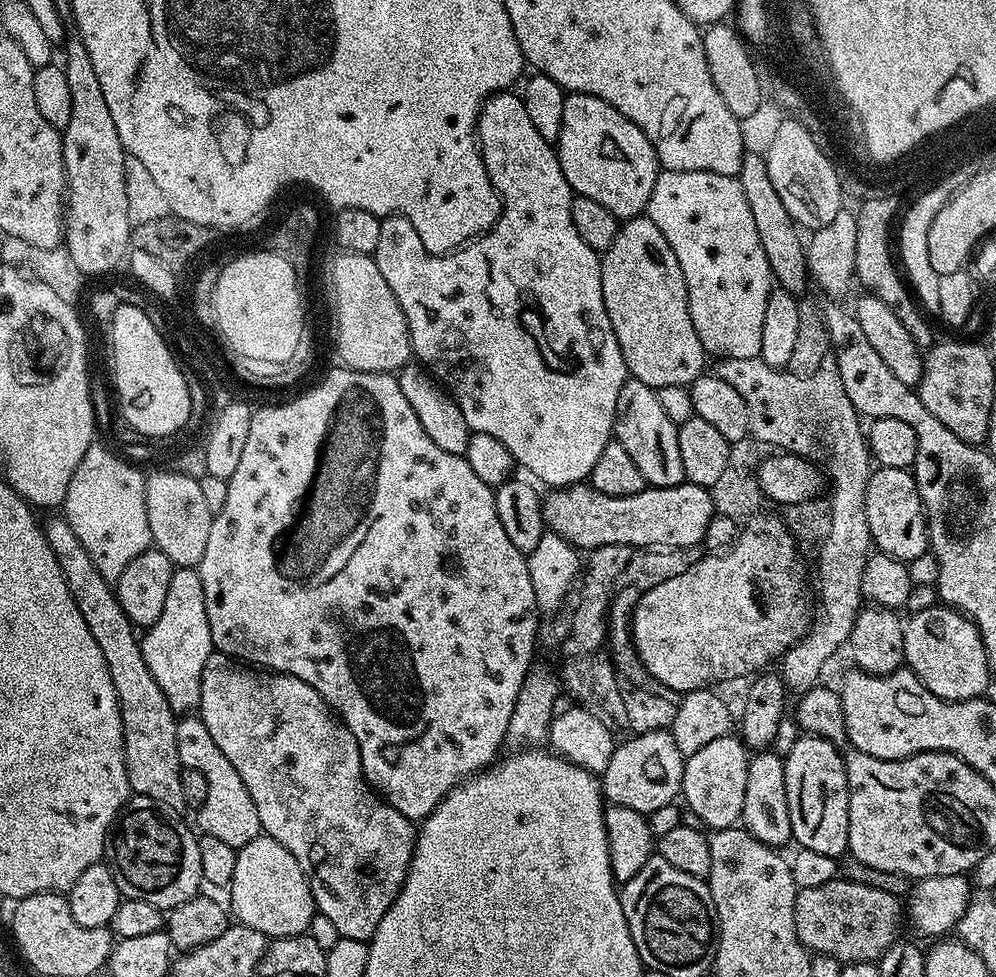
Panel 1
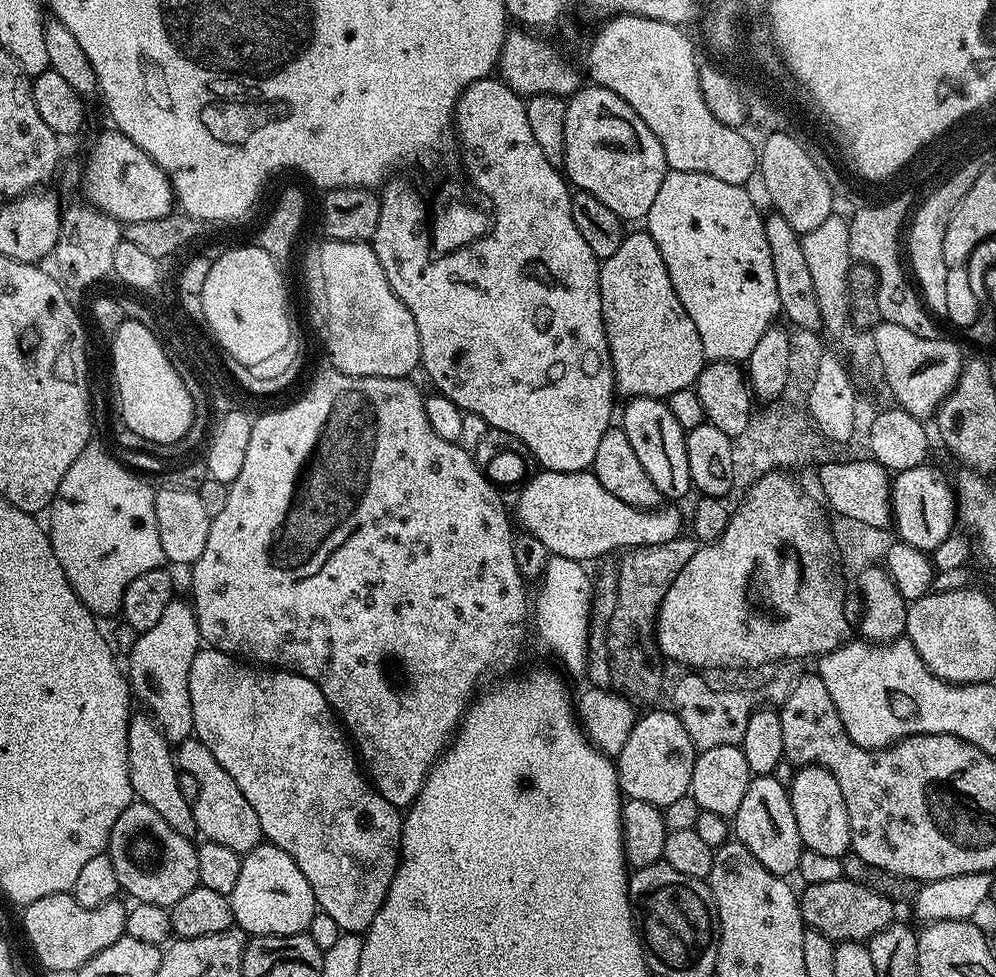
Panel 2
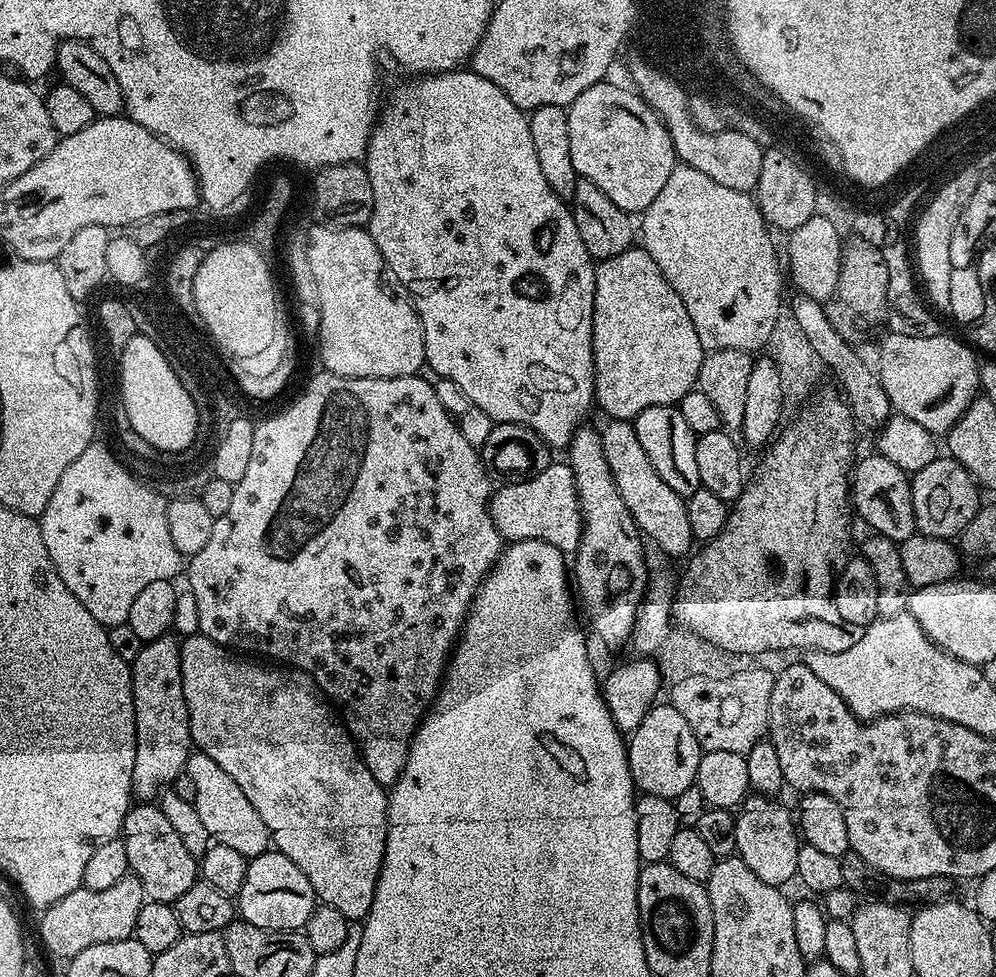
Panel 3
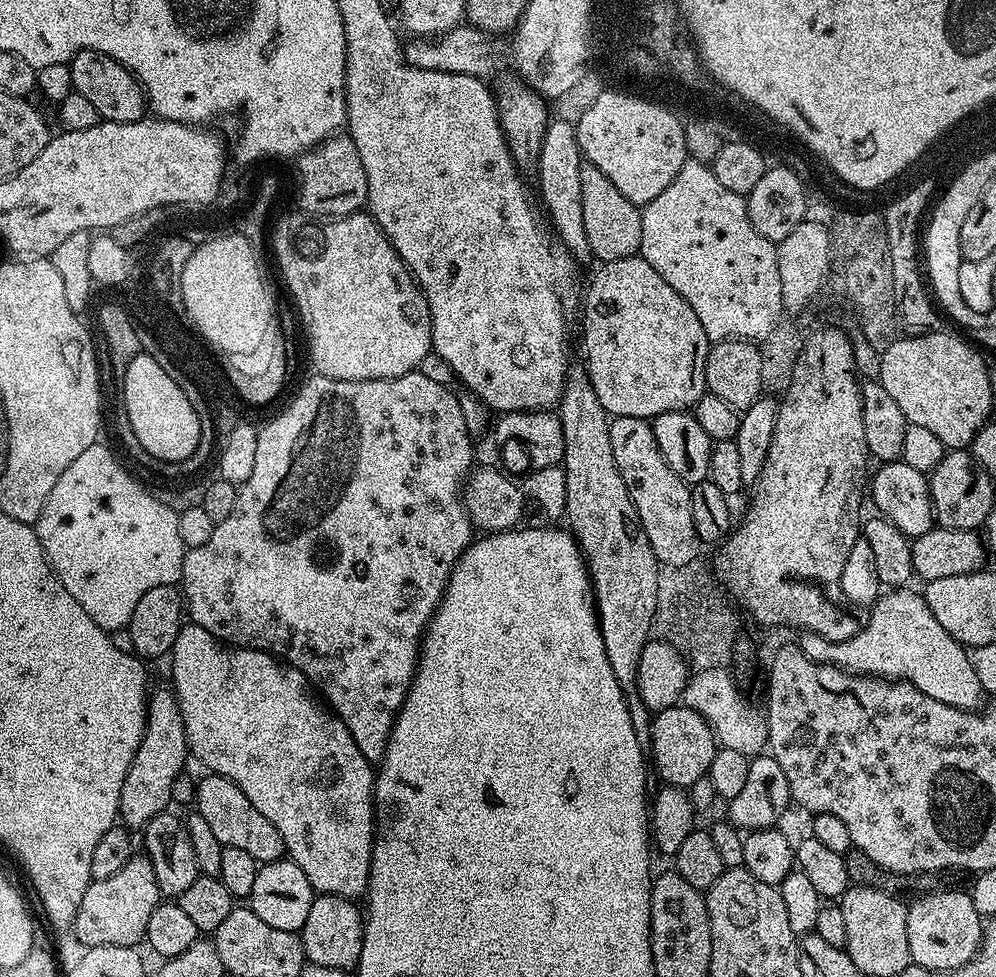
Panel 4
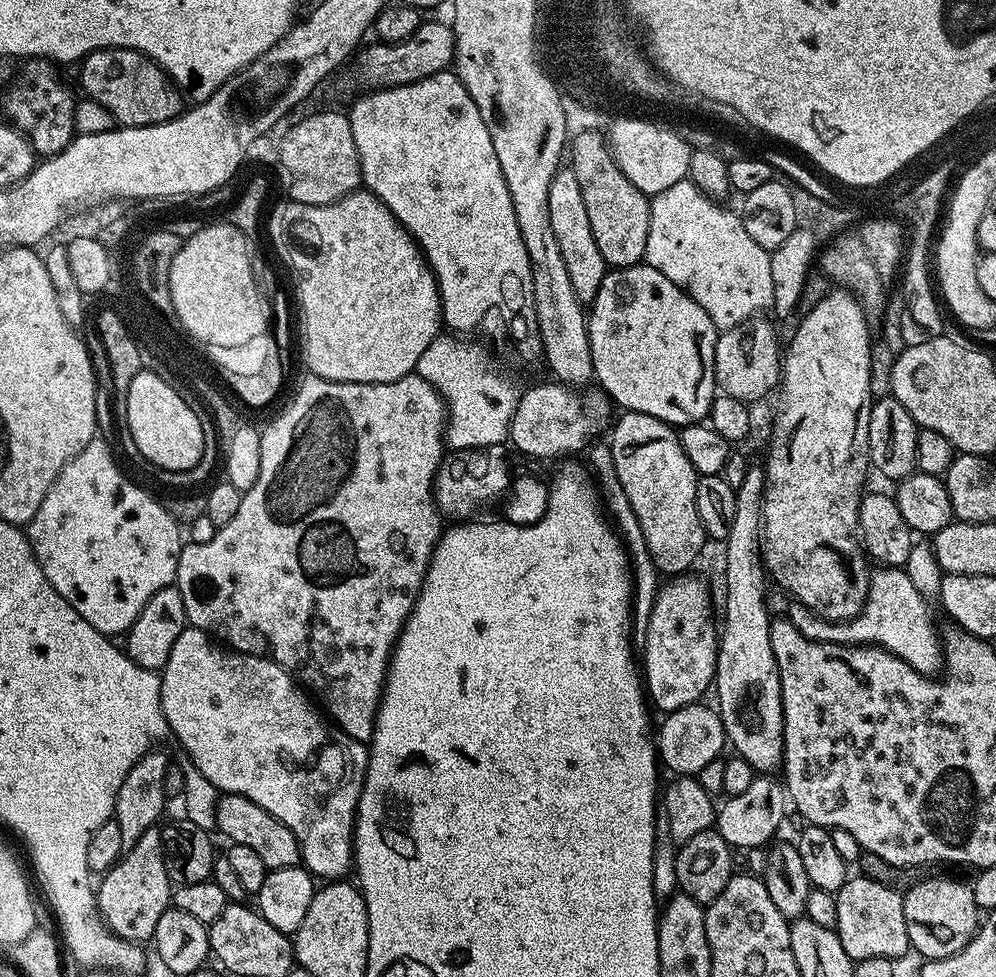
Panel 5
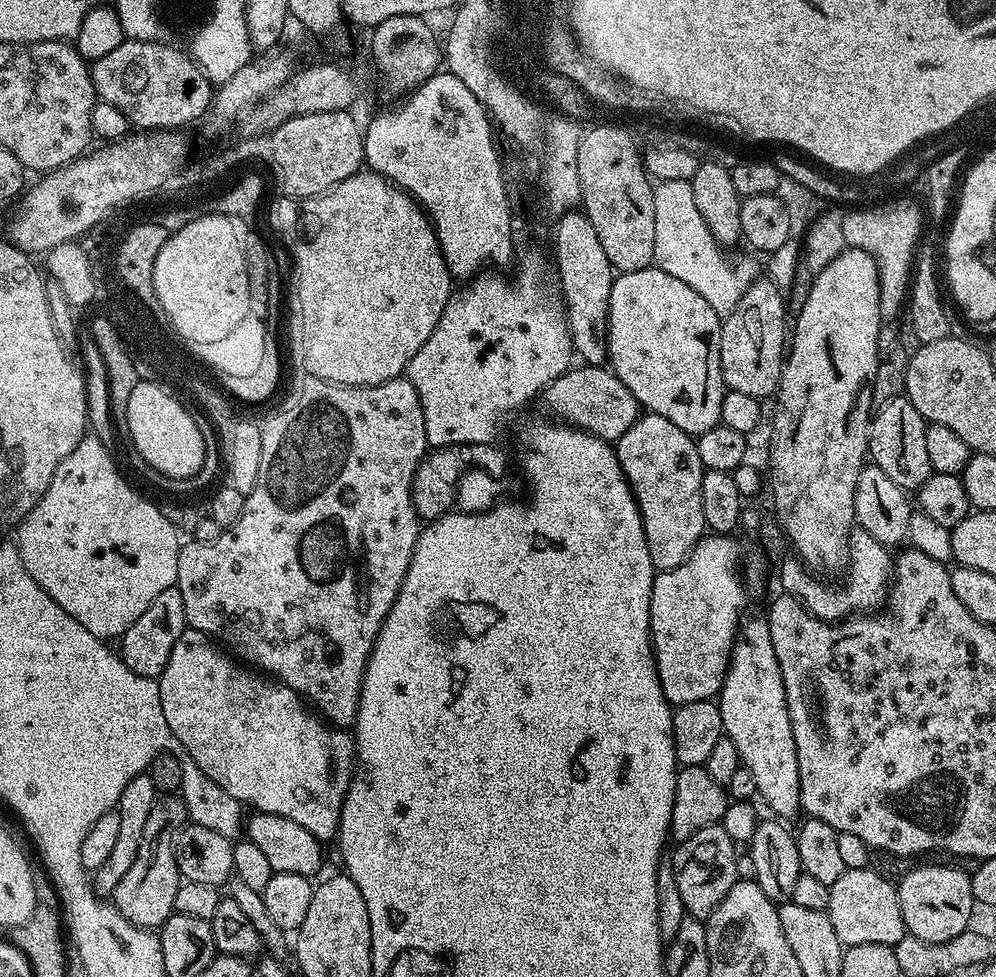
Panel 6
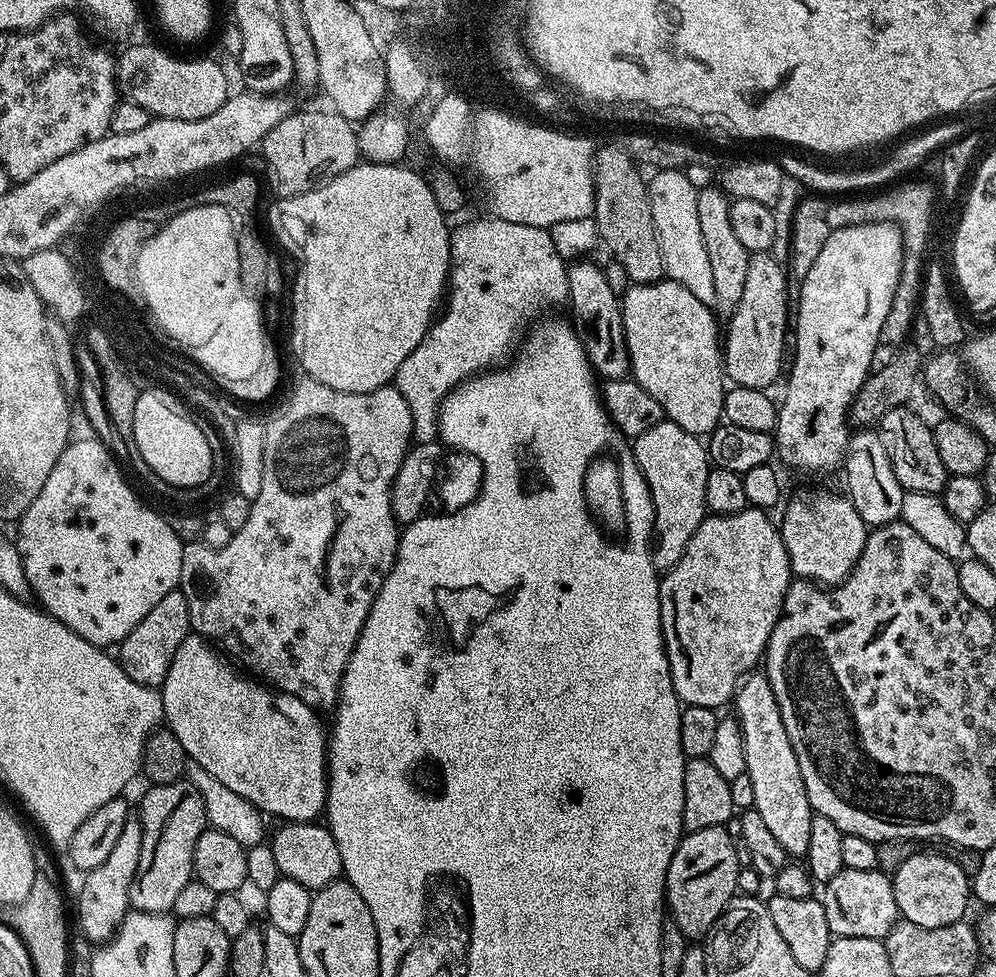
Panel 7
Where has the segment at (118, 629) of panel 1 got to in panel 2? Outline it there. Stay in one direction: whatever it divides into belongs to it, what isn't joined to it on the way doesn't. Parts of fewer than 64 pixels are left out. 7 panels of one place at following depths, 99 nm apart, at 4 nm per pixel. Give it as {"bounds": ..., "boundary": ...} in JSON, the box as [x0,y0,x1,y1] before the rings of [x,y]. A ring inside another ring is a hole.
{"bounds":[128,711,197,838],"boundary":[[[137,711],[128,723],[128,769],[132,791],[137,801],[149,804],[158,814],[162,814],[169,826],[174,826],[178,834],[192,838],[197,835],[192,804],[182,798],[178,786],[178,765],[173,745],[164,737],[164,729],[157,724],[147,711]]]}

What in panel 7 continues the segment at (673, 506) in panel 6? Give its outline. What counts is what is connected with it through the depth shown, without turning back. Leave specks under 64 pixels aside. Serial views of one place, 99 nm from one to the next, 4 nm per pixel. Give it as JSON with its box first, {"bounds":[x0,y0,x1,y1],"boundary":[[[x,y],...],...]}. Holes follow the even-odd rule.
{"bounds":[631,418,710,570],"boundary":[[[667,418],[646,430],[646,434],[635,437],[631,449],[654,502],[652,565],[658,570],[667,570],[680,561],[690,538],[694,538],[694,530],[698,530],[705,518],[706,478],[710,467],[708,450],[701,437],[682,430],[682,426]]]}

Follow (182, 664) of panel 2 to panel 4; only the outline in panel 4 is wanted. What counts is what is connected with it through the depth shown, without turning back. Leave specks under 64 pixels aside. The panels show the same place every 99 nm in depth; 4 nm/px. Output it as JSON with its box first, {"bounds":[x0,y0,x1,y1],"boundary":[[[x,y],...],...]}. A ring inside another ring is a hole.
{"bounds":[119,686,190,830],"boundary":[[[168,686],[153,687],[148,694],[148,713],[142,742],[126,770],[126,782],[122,782],[119,819],[123,827],[142,830],[159,812],[165,811],[172,804],[170,786],[174,786],[174,778],[185,771],[187,764],[184,763],[187,760],[190,760],[188,739],[176,694]]]}

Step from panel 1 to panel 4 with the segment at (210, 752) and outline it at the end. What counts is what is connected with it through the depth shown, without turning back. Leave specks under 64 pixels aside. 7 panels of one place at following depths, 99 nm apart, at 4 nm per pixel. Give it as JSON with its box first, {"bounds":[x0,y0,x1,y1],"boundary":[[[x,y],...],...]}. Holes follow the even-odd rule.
{"bounds":[194,774,285,865],"boundary":[[[204,774],[204,777],[201,775],[196,785],[194,808],[202,814],[202,818],[206,818],[210,831],[224,847],[238,846],[238,850],[246,850],[246,854],[250,854],[250,858],[254,858],[257,865],[285,859],[282,834],[274,830],[273,824],[263,814],[254,810],[250,798],[246,798],[240,787],[226,777],[215,774]]]}

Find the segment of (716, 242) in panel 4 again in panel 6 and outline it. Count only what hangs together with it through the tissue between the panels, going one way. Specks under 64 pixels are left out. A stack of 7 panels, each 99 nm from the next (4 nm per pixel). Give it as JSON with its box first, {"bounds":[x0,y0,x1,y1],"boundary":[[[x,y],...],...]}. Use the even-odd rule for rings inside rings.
{"bounds":[652,180,750,318],"boundary":[[[661,180],[652,189],[654,194],[654,264],[661,268],[670,278],[678,278],[678,282],[686,282],[690,290],[702,294],[706,302],[722,318],[738,306],[742,294],[746,294],[750,283],[750,275],[742,265],[732,265],[724,257],[725,249],[716,241],[714,234],[706,230],[706,222],[702,222],[702,214],[698,214],[698,206],[694,206],[694,190],[686,180]]]}

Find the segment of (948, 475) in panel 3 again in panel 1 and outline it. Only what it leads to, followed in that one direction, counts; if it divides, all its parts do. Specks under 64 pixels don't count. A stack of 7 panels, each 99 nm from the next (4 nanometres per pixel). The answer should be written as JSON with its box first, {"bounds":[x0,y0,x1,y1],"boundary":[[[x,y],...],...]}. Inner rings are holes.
{"bounds":[865,467,929,562],"boundary":[[[877,467],[866,486],[865,508],[872,543],[879,551],[905,562],[929,551],[928,518],[924,514],[916,477],[909,469]]]}

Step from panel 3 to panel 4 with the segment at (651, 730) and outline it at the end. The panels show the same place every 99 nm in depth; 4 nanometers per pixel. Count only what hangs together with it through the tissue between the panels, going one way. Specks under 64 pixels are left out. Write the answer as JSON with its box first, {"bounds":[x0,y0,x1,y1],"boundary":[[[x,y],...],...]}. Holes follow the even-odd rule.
{"bounds":[650,706,718,789],"boundary":[[[677,706],[675,708],[667,708],[661,712],[655,713],[652,721],[652,748],[650,751],[650,764],[654,769],[655,775],[659,777],[665,785],[673,788],[691,789],[694,782],[698,782],[698,778],[708,775],[710,770],[710,762],[714,762],[714,754],[716,753],[718,743],[712,728],[708,725],[706,718],[700,713],[696,713],[694,709],[685,706]]]}

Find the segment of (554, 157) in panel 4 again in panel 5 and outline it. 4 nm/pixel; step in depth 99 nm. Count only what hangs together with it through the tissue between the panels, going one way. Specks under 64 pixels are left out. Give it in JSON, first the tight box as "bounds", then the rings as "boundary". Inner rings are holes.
{"bounds":[550,166,606,302],"boundary":[[[561,166],[554,178],[550,178],[550,223],[554,226],[554,238],[558,238],[558,250],[562,250],[562,262],[566,262],[566,274],[570,274],[574,285],[574,294],[582,302],[591,302],[598,294],[598,286],[602,286],[606,265],[598,242],[594,242],[594,230],[590,230],[582,186],[578,186],[578,178],[574,178],[570,166]]]}

